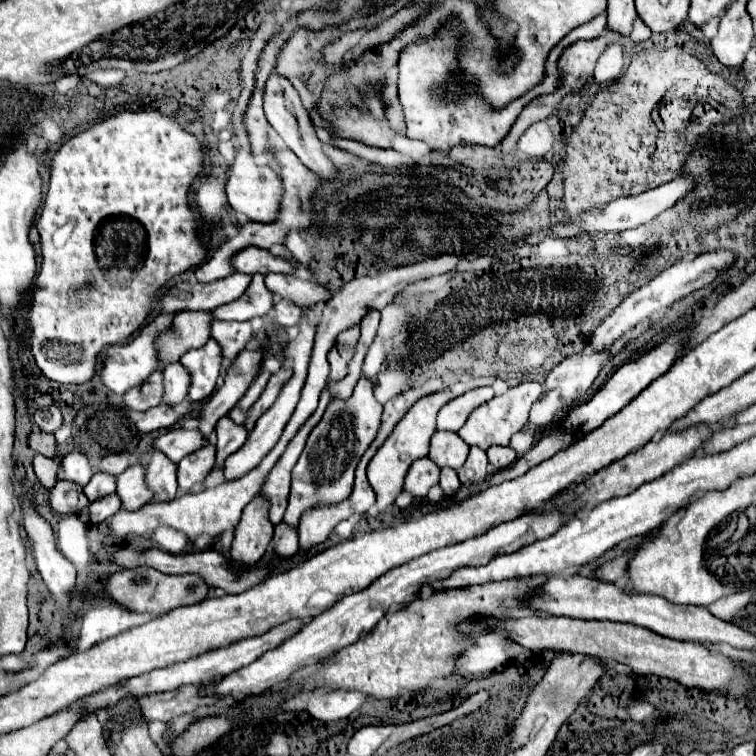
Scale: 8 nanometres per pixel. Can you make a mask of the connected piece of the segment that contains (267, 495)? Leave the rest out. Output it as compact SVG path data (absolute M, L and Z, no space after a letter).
M323 391L321 399L319 399L317 411L313 413L313 417L309 417L305 421L305 425L301 427L301 431L291 439L291 443L287 445L285 453L275 463L275 467L269 471L269 475L267 475L265 483L263 483L263 489L261 489L259 497L263 497L269 503L269 521L273 525L279 525L283 521L283 515L285 515L285 509L287 509L287 499L289 499L291 469L297 463L297 459L299 459L299 455L301 455L303 447L305 447L305 441L307 441L309 433L321 421L327 405L329 405L329 395L325 395L325 391Z

